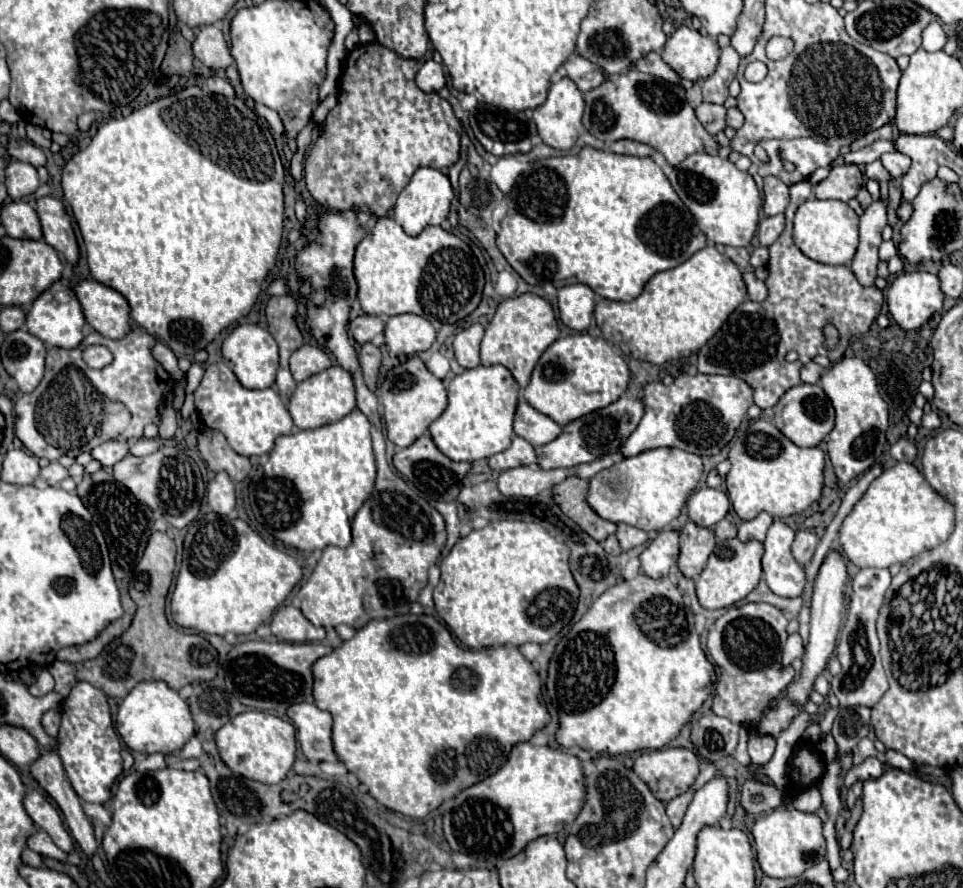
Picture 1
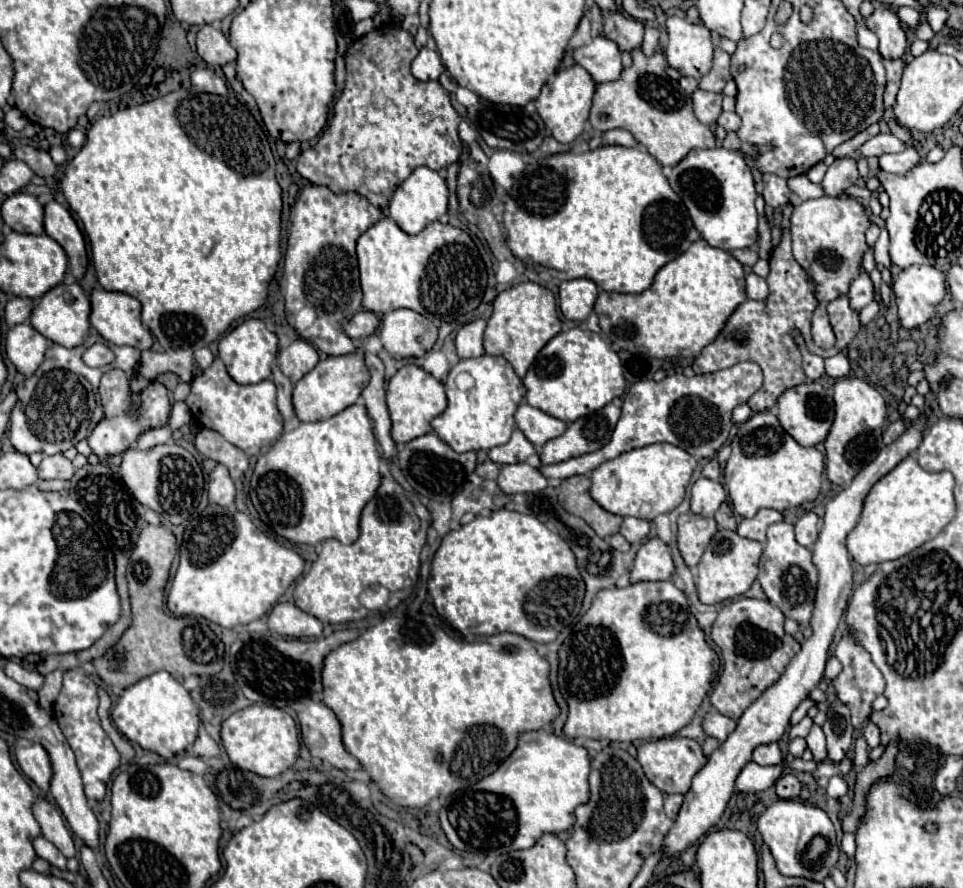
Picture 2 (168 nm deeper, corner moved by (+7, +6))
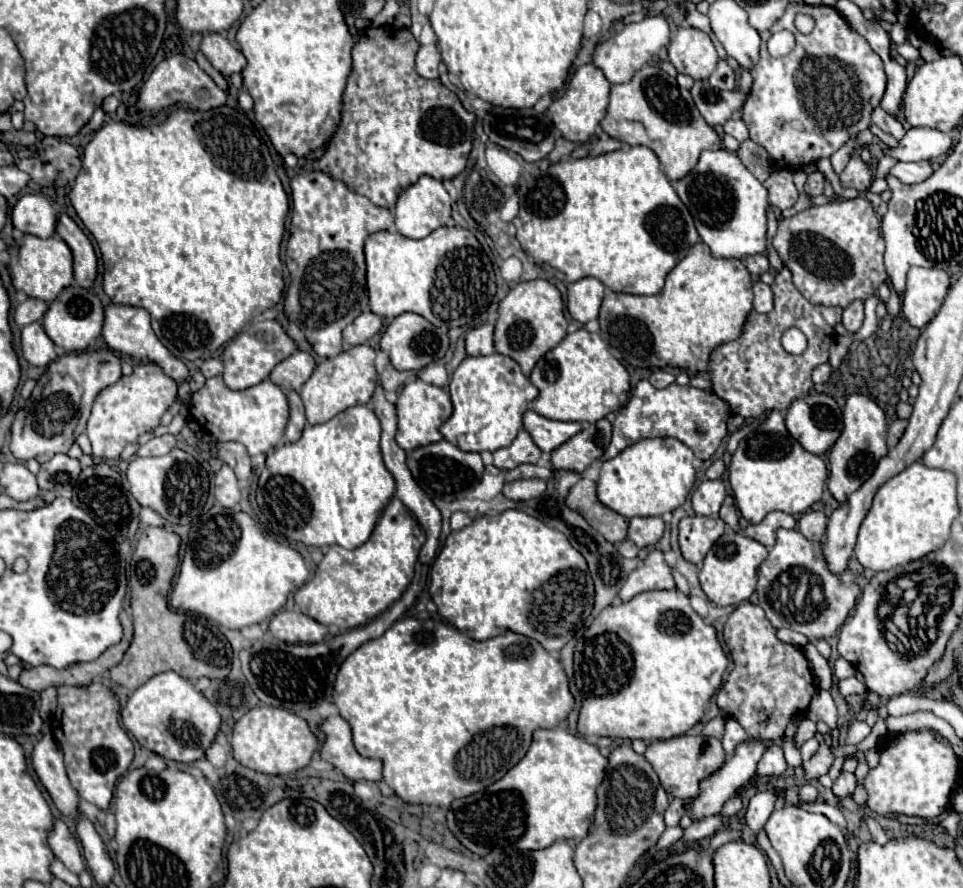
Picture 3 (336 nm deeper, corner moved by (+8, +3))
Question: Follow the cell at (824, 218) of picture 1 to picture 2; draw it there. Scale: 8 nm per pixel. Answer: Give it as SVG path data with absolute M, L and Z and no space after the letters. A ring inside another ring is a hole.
M824 196L794 206L790 216L792 254L814 284L814 296L820 306L826 306L830 300L844 296L852 280L860 276L862 256L868 250L864 234L870 224L872 222L866 208L848 196Z

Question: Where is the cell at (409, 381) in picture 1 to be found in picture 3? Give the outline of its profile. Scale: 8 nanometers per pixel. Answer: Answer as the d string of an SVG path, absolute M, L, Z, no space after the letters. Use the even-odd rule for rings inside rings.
M415 379L415 381L409 381L407 385L403 385L395 405L397 405L397 417L399 417L399 429L397 429L395 441L405 451L443 439L443 435L439 433L439 427L449 419L449 415L453 411L449 393L445 389L431 385L431 383L425 383L421 379Z

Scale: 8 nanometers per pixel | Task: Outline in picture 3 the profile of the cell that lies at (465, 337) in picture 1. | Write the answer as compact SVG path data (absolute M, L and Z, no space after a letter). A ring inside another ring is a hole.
M483 323L481 327L471 329L465 337L465 349L467 349L467 355L491 355L491 353L495 353L493 325Z

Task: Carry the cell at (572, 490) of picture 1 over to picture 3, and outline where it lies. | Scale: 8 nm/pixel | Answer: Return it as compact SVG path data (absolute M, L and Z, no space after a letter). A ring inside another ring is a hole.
M585 477L579 479L571 487L565 503L569 509L577 511L609 543L621 543L627 537L629 519L599 503L595 495L595 481L585 479Z

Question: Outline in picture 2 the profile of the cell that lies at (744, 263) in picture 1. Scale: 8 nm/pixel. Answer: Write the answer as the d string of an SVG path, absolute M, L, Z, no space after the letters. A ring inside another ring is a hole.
M744 248L744 250L734 250L732 256L744 264L744 266L754 266L758 262L758 252L754 252L752 248Z

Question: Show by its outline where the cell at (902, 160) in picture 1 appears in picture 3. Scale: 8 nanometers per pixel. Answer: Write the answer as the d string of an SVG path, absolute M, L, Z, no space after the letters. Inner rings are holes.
M897 161L889 171L889 175L897 177L899 181L903 181L907 185L921 183L921 179L927 179L931 173L933 173L933 169L931 169L929 161L915 161L915 163Z

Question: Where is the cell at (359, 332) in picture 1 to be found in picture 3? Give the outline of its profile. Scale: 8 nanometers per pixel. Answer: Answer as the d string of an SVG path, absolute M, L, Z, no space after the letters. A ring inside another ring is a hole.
M361 313L353 323L349 323L349 327L345 327L343 339L351 345L367 343L381 329L381 325L381 317L375 313Z

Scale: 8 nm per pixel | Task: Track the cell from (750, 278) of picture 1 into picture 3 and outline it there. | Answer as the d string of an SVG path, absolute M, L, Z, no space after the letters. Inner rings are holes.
M755 281L753 283L753 309L759 313L769 313L773 309L773 293L769 289L769 285L765 285L763 281Z

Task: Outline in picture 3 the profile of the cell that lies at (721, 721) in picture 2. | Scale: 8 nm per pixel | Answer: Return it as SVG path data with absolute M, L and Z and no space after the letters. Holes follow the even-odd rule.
M725 719L725 735L723 735L723 739L721 739L725 753L731 755L733 749L735 749L735 745L741 743L743 739L747 739L745 729L743 729L735 719Z

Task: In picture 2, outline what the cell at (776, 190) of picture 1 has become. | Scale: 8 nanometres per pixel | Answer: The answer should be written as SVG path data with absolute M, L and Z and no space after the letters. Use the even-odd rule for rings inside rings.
M764 174L764 200L772 208L782 208L790 200L790 188L786 184L786 178L780 178L776 174Z

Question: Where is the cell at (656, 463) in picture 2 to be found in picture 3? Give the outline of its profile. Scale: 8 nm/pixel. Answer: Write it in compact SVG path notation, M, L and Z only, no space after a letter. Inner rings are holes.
M643 439L601 465L597 481L599 501L615 513L631 517L657 517L681 507L695 483L693 451L677 439Z

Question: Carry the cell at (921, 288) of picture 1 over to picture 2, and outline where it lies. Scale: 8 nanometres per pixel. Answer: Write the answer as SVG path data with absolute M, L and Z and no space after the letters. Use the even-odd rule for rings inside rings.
M910 266L892 282L898 316L904 328L918 328L928 322L936 304L946 296L946 276L934 266Z

